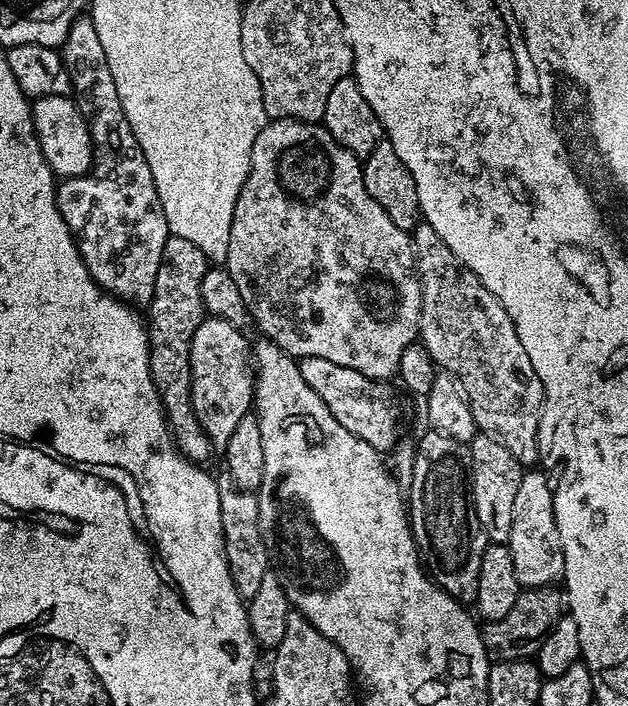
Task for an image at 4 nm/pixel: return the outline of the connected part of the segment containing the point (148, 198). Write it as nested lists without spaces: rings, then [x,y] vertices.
[[[81,14],[72,23],[70,34],[62,46],[62,55],[66,70],[72,79],[72,92],[76,104],[80,107],[81,114],[88,119],[94,163],[91,172],[87,172],[85,176],[70,176],[57,183],[56,205],[80,246],[80,256],[84,260],[86,270],[90,270],[94,282],[98,282],[100,288],[117,300],[133,306],[147,306],[154,294],[154,278],[158,278],[162,246],[166,246],[170,233],[162,202],[158,198],[158,190],[154,186],[154,178],[150,174],[150,166],[142,154],[142,146],[138,146],[138,138],[134,138],[134,130],[126,118],[126,110],[122,110],[118,86],[114,86],[114,74],[110,74],[106,53],[102,50],[98,30],[94,30],[91,15]]]

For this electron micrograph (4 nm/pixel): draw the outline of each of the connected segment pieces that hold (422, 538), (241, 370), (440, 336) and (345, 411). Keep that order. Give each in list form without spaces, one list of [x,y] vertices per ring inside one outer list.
[[[428,430],[428,433],[421,438],[420,441],[415,441],[414,455],[412,458],[412,482],[406,492],[406,507],[410,513],[410,523],[412,525],[412,537],[416,539],[417,549],[422,557],[423,563],[426,565],[427,571],[430,573],[431,579],[435,584],[442,589],[448,596],[453,596],[456,600],[461,602],[475,601],[478,594],[478,569],[482,567],[482,554],[485,548],[488,547],[490,541],[484,535],[482,526],[478,522],[478,514],[472,505],[472,450],[469,445],[458,442],[454,438],[450,438],[446,434],[435,430]]]
[[[209,315],[194,330],[194,338],[190,342],[190,374],[192,375],[192,401],[194,402],[194,414],[198,414],[198,422],[202,424],[202,430],[206,432],[206,438],[210,438],[213,449],[222,450],[226,442],[230,442],[234,429],[238,422],[249,415],[254,408],[254,372],[250,367],[250,340],[243,336],[239,327],[224,321],[220,317]]]
[[[421,222],[410,235],[416,249],[416,271],[420,282],[419,343],[428,351],[437,369],[449,372],[460,385],[470,414],[474,414],[477,429],[502,442],[502,446],[518,458],[521,466],[535,465],[532,463],[542,456],[538,446],[538,422],[544,408],[544,391],[542,382],[538,382],[538,374],[534,374],[534,366],[530,366],[526,349],[522,342],[518,342],[518,330],[514,330],[510,314],[506,314],[502,302],[498,302],[498,298],[494,298],[494,294],[490,294],[480,279],[456,257],[454,250],[438,238],[434,226]]]
[[[303,357],[299,361],[302,378],[306,378],[306,386],[326,402],[330,414],[350,430],[362,442],[374,446],[377,450],[391,449],[397,443],[396,423],[400,420],[400,408],[396,405],[396,396],[388,389],[387,383],[372,380],[353,368],[338,366],[338,362],[330,362],[327,358]]]

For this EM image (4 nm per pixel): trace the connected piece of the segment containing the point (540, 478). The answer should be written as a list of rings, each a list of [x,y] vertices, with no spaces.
[[[525,471],[522,482],[518,482],[518,491],[514,497],[513,521],[514,526],[510,526],[510,538],[508,539],[508,549],[514,558],[514,578],[518,578],[521,589],[546,588],[556,586],[564,579],[564,551],[560,545],[560,535],[558,526],[554,522],[554,498],[552,490],[553,481],[548,480],[544,472]]]

